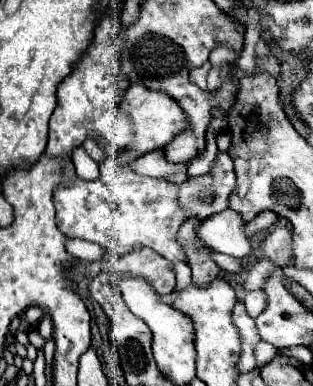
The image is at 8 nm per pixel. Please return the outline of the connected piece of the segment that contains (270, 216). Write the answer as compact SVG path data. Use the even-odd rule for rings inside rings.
M263 210L252 221L245 223L244 233L250 238L259 231L263 231L272 226L278 219L278 215L272 210Z

